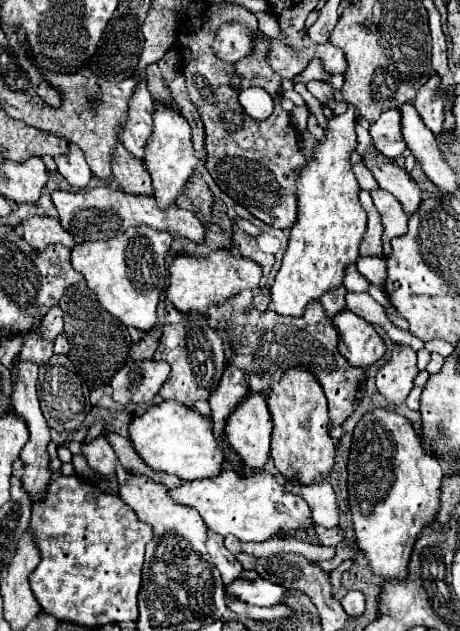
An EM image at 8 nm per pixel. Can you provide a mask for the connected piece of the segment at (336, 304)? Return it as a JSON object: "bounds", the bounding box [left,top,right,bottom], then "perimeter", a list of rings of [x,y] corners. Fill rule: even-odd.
{"bounds":[320,287,346,319],"perimeter":[[[344,287],[330,289],[330,293],[324,293],[324,295],[322,295],[322,301],[320,301],[320,303],[322,303],[322,307],[324,307],[324,311],[328,313],[330,319],[346,307],[344,295],[346,295],[346,289],[344,289]]]}

